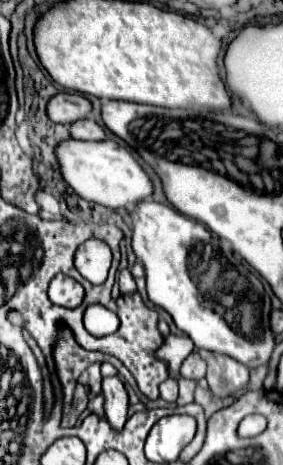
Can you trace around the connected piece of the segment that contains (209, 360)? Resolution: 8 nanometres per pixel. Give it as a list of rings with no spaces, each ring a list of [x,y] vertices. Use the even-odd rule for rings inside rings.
[[[200,349],[198,353],[202,353],[202,357],[208,365],[206,381],[214,395],[218,395],[218,397],[234,395],[236,397],[236,393],[248,385],[248,367],[246,365],[232,361],[232,357],[208,353],[204,349]]]

